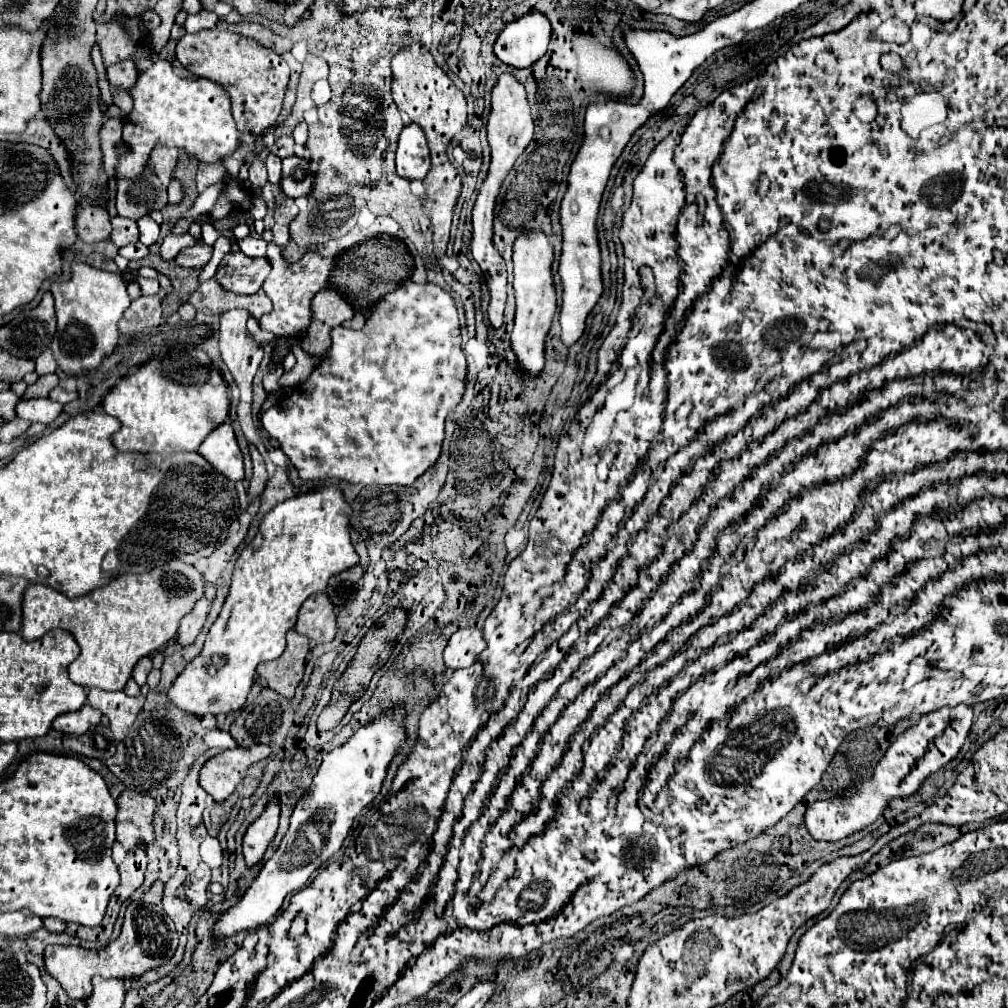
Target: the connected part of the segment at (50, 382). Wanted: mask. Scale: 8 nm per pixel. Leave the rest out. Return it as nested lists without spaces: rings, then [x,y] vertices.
[[[42,375],[34,385],[28,385],[24,399],[32,399],[32,397],[48,397],[48,393],[58,385],[58,377],[52,375]]]

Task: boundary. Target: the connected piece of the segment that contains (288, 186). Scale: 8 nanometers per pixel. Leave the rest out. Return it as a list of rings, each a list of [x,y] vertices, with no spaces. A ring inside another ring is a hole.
[[[296,155],[282,159],[282,181],[280,187],[286,197],[300,197],[310,195],[314,185],[314,173],[310,171],[310,165],[306,159],[300,159]]]

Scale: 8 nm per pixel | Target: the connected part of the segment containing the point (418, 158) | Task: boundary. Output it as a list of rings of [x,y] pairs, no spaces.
[[[412,123],[402,129],[396,151],[396,173],[408,181],[422,181],[430,171],[430,151],[424,131]]]

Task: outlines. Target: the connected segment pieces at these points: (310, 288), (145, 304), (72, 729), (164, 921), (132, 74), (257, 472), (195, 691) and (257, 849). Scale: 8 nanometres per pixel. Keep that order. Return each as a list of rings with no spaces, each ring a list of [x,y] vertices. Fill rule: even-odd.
[[[274,243],[268,245],[268,259],[272,263],[272,271],[264,281],[264,291],[272,299],[274,309],[272,313],[260,319],[260,327],[274,335],[298,335],[310,325],[312,297],[328,285],[328,277],[330,277],[330,271],[334,269],[334,261],[324,259],[320,253],[314,251],[314,253],[306,253],[298,263],[288,265],[282,257],[280,247]]]
[[[158,295],[140,297],[132,301],[132,305],[126,309],[124,317],[120,319],[118,327],[124,335],[134,335],[150,327],[158,327],[162,317],[162,299]]]
[[[82,707],[70,715],[60,715],[58,719],[54,719],[52,729],[64,733],[64,735],[82,735],[86,733],[92,725],[96,725],[100,721],[102,713],[94,711],[92,707]]]
[[[136,901],[126,909],[120,937],[108,947],[100,951],[86,951],[76,945],[48,945],[44,951],[44,961],[48,973],[58,979],[58,983],[72,999],[86,999],[90,997],[90,981],[94,975],[100,975],[104,979],[138,979],[146,971],[156,969],[172,959],[176,947],[178,933],[172,919],[162,911],[162,907]]]
[[[128,57],[110,65],[106,73],[108,73],[108,83],[124,91],[130,91],[140,75],[140,71],[136,69],[136,57]]]
[[[250,447],[250,455],[252,455],[252,463],[254,463],[254,475],[252,475],[252,481],[250,481],[250,487],[248,487],[248,497],[256,499],[256,497],[260,497],[264,493],[264,487],[266,487],[266,481],[268,481],[268,473],[266,473],[264,459],[258,453],[256,447]]]
[[[324,485],[320,491],[308,491],[286,499],[264,515],[258,535],[236,559],[230,593],[218,619],[208,631],[202,653],[192,663],[188,663],[172,683],[168,693],[172,703],[176,703],[182,711],[196,715],[230,713],[244,705],[254,683],[258,663],[274,661],[284,653],[286,633],[294,627],[302,603],[310,595],[324,591],[332,575],[342,573],[360,561],[350,543],[350,513],[352,509],[344,499],[342,489],[338,485]]]
[[[270,797],[264,813],[248,827],[248,831],[244,835],[244,859],[246,859],[248,867],[254,867],[256,863],[262,861],[268,845],[272,843],[272,839],[276,835],[278,815],[280,815],[278,797]]]

